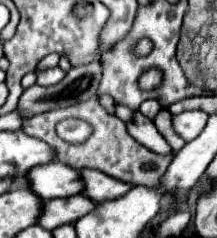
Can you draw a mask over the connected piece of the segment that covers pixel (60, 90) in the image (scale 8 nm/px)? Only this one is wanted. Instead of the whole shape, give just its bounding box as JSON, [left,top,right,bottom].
[18,61,102,119]

